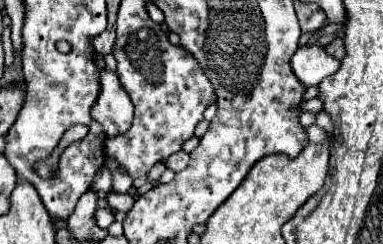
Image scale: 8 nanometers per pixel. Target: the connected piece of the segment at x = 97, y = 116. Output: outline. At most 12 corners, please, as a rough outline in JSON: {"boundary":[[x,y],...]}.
{"boundary":[[100,70],[92,118],[108,136],[132,126],[134,106],[118,74]]}

